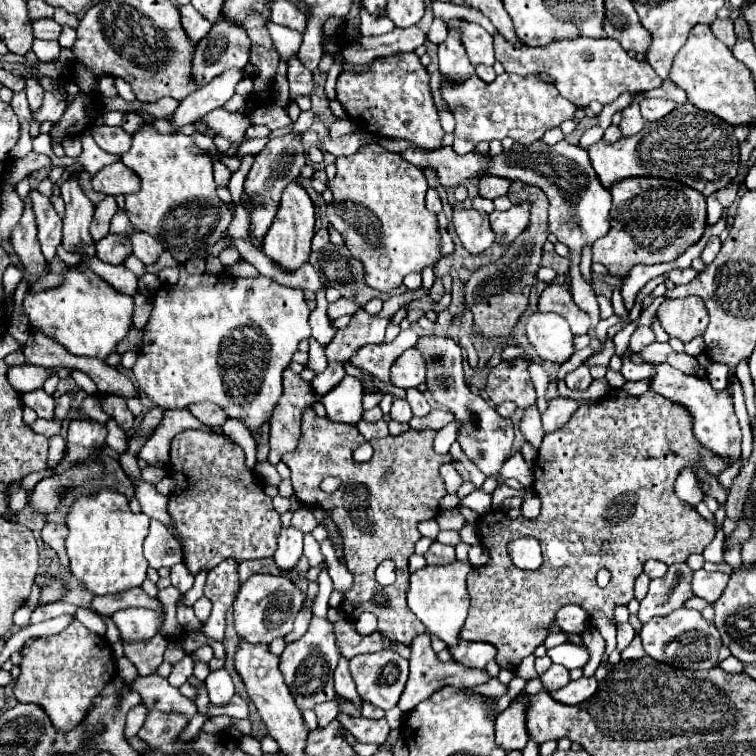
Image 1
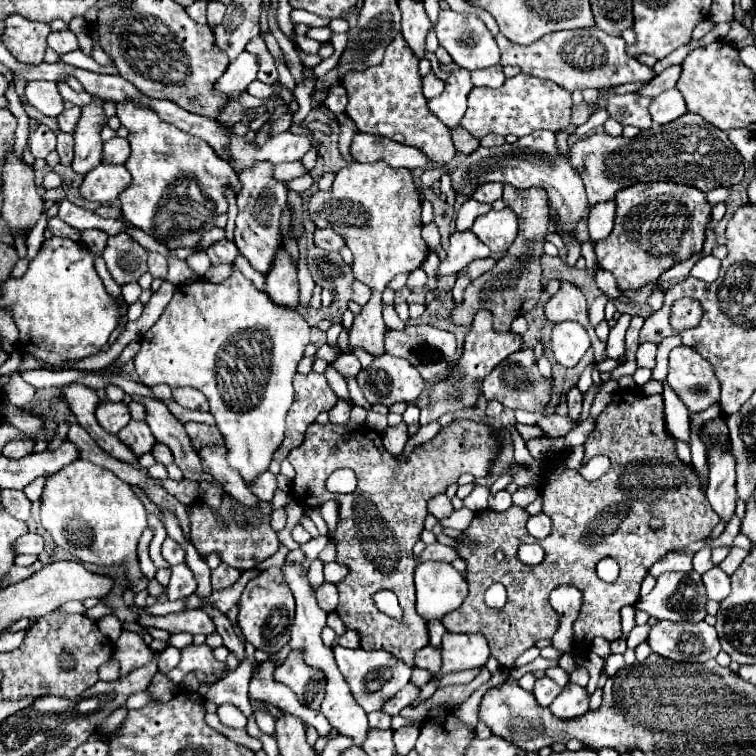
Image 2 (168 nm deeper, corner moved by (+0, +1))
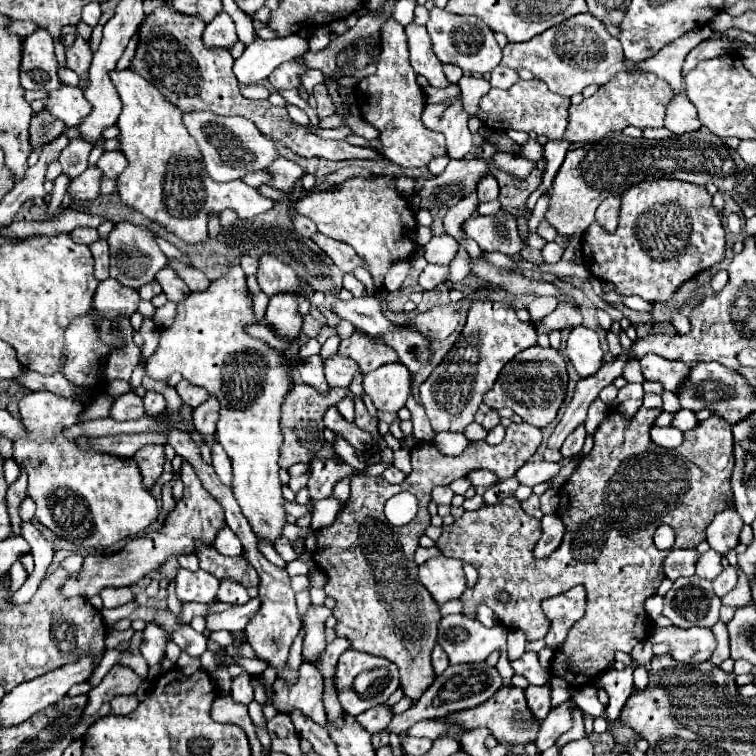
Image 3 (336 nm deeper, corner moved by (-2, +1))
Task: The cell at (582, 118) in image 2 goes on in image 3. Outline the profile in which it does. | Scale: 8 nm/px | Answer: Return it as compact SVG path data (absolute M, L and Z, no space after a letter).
M621 72L621 74L617 74L617 78L609 80L603 86L599 86L599 90L591 98L585 98L581 104L569 108L569 126L567 126L565 138L569 142L597 142L597 140L605 138L609 132L621 132L625 126L659 128L659 126L663 126L665 104L671 100L671 96L673 96L673 90L669 88L669 84L665 80L661 80L661 78L657 78L655 74L643 72L643 74L633 76L633 74Z

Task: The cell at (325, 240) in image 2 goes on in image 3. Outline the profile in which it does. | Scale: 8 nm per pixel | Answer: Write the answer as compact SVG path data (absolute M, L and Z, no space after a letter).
M315 232L311 236L311 240L323 250L327 252L327 256L343 270L343 272L351 272L355 266L363 266L361 258L355 254L355 250L349 246L349 244L343 244L339 240L333 240L333 238L327 238L325 234L321 232Z

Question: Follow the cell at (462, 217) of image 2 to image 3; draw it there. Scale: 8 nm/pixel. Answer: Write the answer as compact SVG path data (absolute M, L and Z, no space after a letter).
M459 246L457 260L451 264L449 280L451 280L451 282L461 282L467 274L469 274L469 254L465 252L465 248L461 248L461 246Z

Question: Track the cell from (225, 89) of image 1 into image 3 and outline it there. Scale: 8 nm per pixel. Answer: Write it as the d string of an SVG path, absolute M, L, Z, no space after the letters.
M297 34L279 40L255 40L245 48L243 56L235 60L233 72L239 84L257 84L263 82L279 64L303 56L307 50L307 40Z

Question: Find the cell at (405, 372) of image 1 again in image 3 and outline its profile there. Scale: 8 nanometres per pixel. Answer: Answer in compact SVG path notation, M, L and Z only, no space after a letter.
M389 362L365 374L363 390L377 410L399 412L411 394L411 372L401 362Z

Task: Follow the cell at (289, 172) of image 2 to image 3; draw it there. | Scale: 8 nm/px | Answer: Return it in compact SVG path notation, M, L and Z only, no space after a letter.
M253 172L253 174L247 174L243 180L245 180L245 184L249 184L249 186L253 186L253 188L259 188L259 186L263 186L263 184L269 184L269 180L271 180L273 176L269 174L269 172Z

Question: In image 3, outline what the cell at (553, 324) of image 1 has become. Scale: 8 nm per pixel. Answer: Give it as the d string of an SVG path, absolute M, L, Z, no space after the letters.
M577 326L569 332L565 354L569 356L573 368L581 378L595 374L603 364L603 350L599 346L599 336L587 326Z

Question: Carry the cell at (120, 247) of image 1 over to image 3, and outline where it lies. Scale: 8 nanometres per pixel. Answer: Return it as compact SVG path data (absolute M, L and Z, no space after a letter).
M119 222L111 230L107 242L109 242L109 250L111 250L111 278L119 280L125 286L141 288L143 284L153 282L157 270L167 264L167 256L155 244L153 234L143 226L133 226L129 222Z

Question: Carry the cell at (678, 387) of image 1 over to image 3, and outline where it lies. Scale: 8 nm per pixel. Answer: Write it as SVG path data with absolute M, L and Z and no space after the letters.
M729 504L707 526L707 542L713 550L717 550L721 556L725 556L731 548L735 548L739 544L741 528L743 528L743 520L741 520L741 516L737 516L735 504Z

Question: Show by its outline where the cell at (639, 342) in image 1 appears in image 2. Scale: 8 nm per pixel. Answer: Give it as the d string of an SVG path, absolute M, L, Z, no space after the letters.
M651 342L641 344L637 350L637 366L653 370L655 368L655 352L657 352L655 344L651 344Z

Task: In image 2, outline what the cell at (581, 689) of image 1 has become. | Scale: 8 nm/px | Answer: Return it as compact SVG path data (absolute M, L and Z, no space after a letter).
M569 682L563 688L563 692L553 700L549 710L559 720L573 720L573 718L583 716L589 710L587 690L583 686L577 686L577 684Z

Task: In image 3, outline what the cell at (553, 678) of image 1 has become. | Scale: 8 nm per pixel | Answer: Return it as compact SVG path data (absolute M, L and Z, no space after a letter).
M527 686L525 688L525 696L527 696L527 704L531 708L531 712L535 714L537 720L545 720L545 716L551 710L551 686Z

